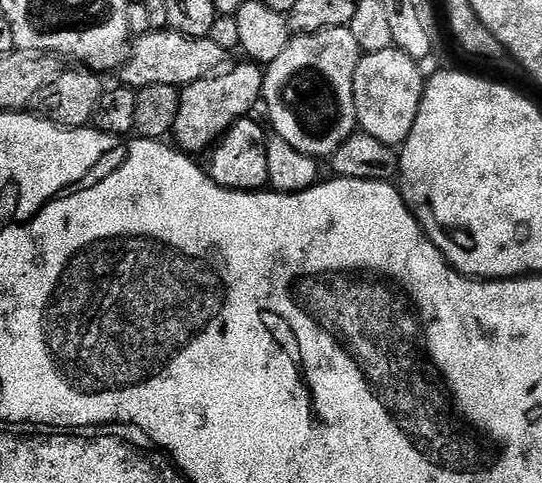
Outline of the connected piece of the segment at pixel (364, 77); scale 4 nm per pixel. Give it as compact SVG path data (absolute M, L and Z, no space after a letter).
M392 45L384 51L364 54L353 77L353 105L358 130L398 148L409 137L421 109L425 74L418 62Z

